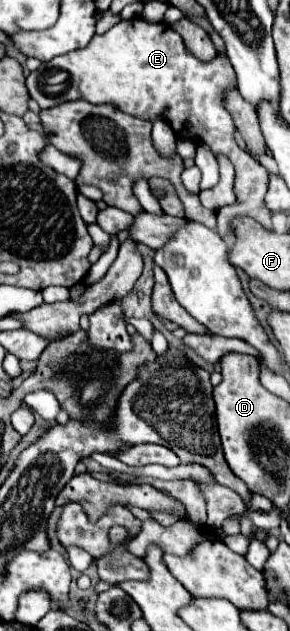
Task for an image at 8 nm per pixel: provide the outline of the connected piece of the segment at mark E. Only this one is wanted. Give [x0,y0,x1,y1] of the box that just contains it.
[26,18,272,240]

